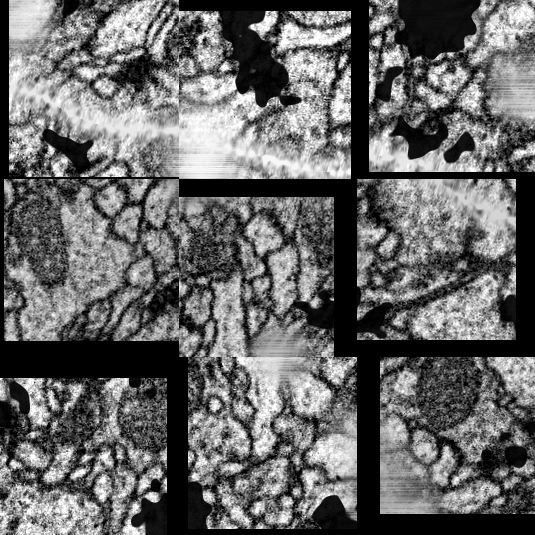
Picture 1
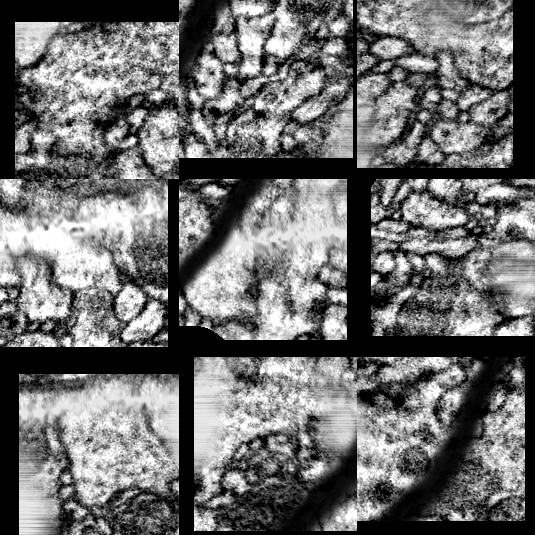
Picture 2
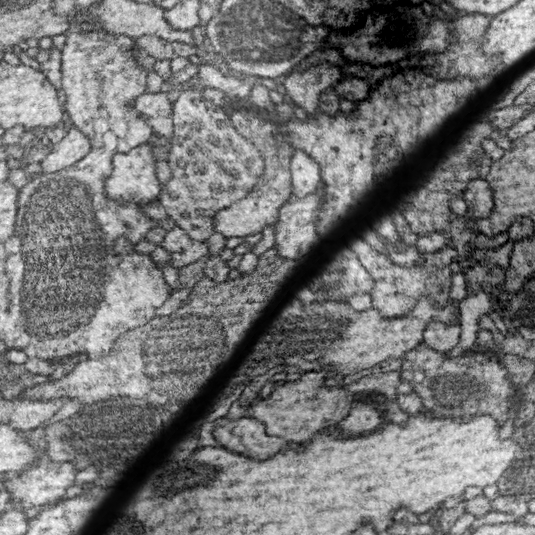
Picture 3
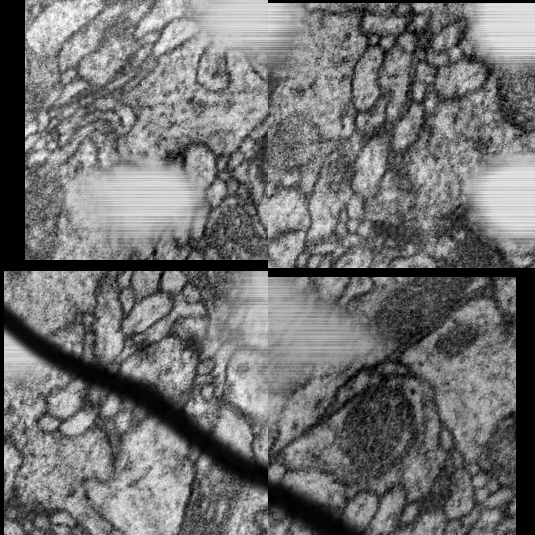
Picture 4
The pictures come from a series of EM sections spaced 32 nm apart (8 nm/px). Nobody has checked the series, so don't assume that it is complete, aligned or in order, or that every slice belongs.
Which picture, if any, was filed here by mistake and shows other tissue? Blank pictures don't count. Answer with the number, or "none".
3

